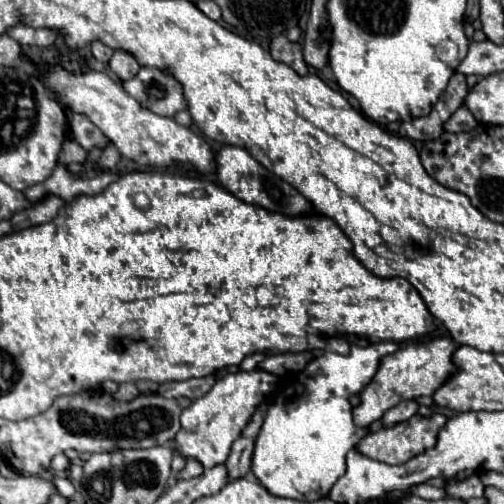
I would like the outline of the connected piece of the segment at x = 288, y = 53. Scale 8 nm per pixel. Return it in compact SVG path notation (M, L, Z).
M276 36L270 42L270 54L274 60L288 64L290 68L294 68L300 76L308 74L308 66L302 58L302 46L300 42L290 42L286 36Z

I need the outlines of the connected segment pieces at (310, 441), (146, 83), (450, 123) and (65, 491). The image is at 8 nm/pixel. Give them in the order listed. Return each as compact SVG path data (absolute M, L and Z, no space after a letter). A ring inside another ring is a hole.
M352 344L350 354L324 352L312 360L280 396L270 404L252 454L252 472L258 482L280 498L314 502L326 498L330 488L346 472L346 454L352 450L362 430L352 422L348 398L360 392L376 374L380 354L376 346Z
M140 68L138 76L122 82L122 88L134 96L142 108L158 116L174 116L186 108L182 86L158 68Z
M458 108L458 112L454 112L454 116L450 116L450 120L446 120L444 124L444 130L446 132L468 132L472 128L476 128L476 120L474 116L470 114L468 108Z
M56 476L56 478L54 478L54 484L56 484L56 488L58 488L58 494L62 494L62 496L66 496L66 498L72 498L74 492L76 492L72 480L66 478L66 476Z

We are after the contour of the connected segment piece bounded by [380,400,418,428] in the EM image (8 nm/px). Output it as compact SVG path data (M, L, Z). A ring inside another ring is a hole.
M402 400L402 402L396 404L394 408L386 410L380 420L382 420L382 424L384 424L386 428L390 428L390 426L394 426L394 424L398 424L398 422L404 422L404 420L408 420L410 416L414 416L416 410L418 410L418 404L416 404L414 400L406 400L406 402Z

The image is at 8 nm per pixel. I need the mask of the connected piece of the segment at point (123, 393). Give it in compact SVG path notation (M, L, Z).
M126 382L126 384L122 384L120 388L118 388L118 392L114 394L114 398L116 400L132 400L132 398L136 398L140 392L138 392L138 388L132 384L132 382Z

